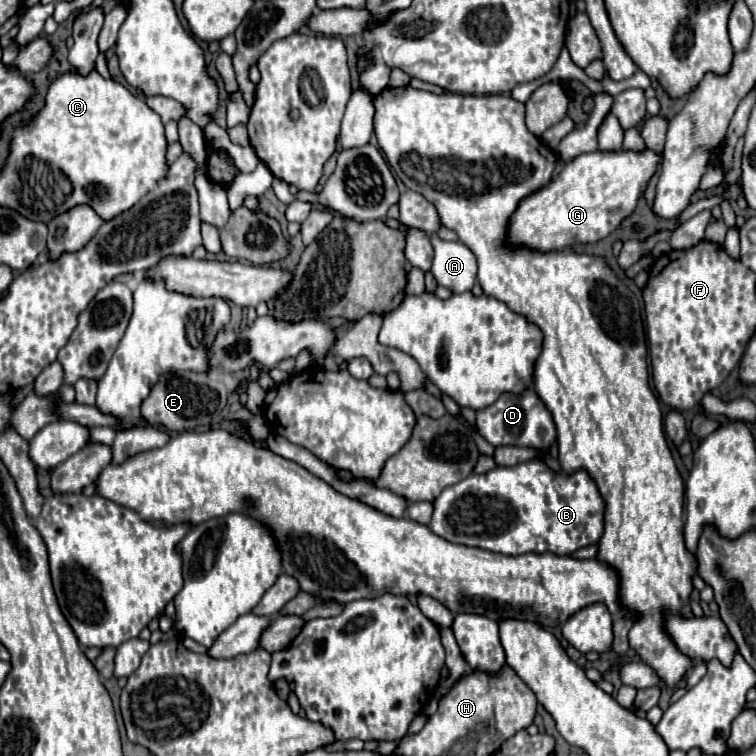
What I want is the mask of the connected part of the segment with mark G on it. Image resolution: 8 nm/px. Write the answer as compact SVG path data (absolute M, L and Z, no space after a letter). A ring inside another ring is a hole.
M644 148L642 152L588 152L570 160L548 186L524 198L510 220L508 242L532 250L564 250L572 244L598 242L610 236L626 218L630 218L644 196L650 176L656 174L662 154Z

